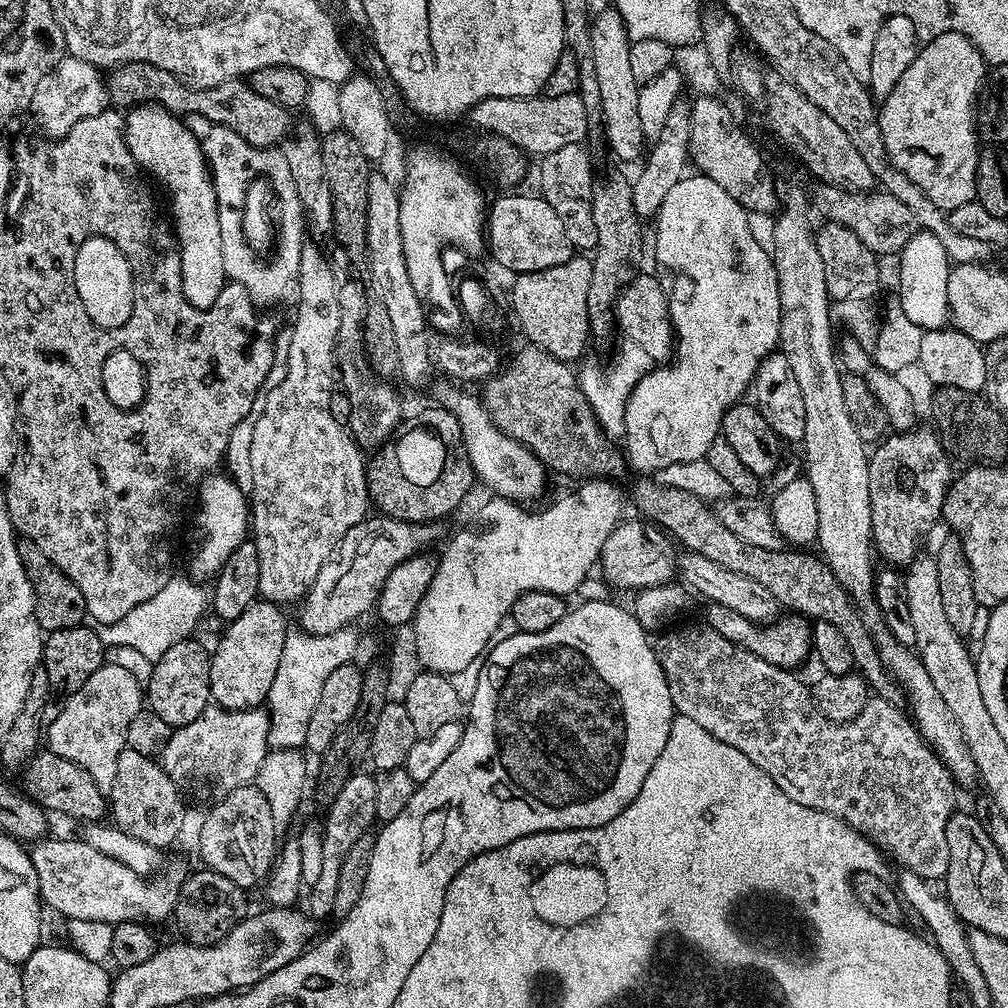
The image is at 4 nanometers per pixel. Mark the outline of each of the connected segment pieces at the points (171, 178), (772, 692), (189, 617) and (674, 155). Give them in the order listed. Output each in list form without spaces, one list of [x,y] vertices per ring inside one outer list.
[[[161,104],[129,107],[124,117],[124,140],[141,169],[164,184],[172,199],[172,216],[176,219],[174,236],[178,241],[184,292],[196,309],[207,310],[218,302],[226,277],[222,266],[220,207],[216,201],[216,185],[208,157],[204,155],[204,144],[190,134],[187,123],[177,113],[169,112]]]
[[[692,624],[689,628],[682,629],[681,632],[670,631],[672,630],[661,631],[655,637],[654,647],[658,662],[666,674],[666,686],[670,686],[672,707],[679,715],[698,722],[698,726],[702,726],[702,730],[714,734],[714,738],[726,742],[726,746],[734,746],[734,750],[742,750],[742,754],[746,754],[746,758],[750,758],[750,762],[754,762],[754,766],[758,766],[776,783],[782,790],[782,794],[786,794],[786,798],[846,822],[853,830],[867,836],[873,844],[883,849],[887,855],[889,852],[901,864],[899,866],[901,869],[918,874],[929,882],[943,881],[946,870],[950,866],[950,849],[946,846],[946,822],[950,822],[953,812],[957,811],[958,808],[958,804],[956,804],[958,785],[951,774],[948,773],[948,768],[940,761],[940,757],[929,748],[924,737],[917,730],[915,723],[910,719],[909,713],[900,704],[891,704],[889,700],[879,698],[869,698],[862,710],[862,714],[858,714],[858,718],[847,720],[841,724],[833,723],[831,725],[832,732],[824,732],[824,727],[826,727],[824,715],[817,708],[809,685],[807,683],[804,685],[796,677],[797,673],[795,671],[779,668],[762,658],[758,658],[750,650],[730,642],[730,638],[722,638],[722,634],[718,634],[718,630],[707,626],[699,628],[698,625]]]
[[[174,574],[166,582],[166,586],[162,586],[162,590],[154,594],[154,598],[146,598],[142,606],[134,606],[134,610],[130,610],[126,618],[118,618],[118,622],[113,624],[96,624],[95,630],[100,641],[108,648],[123,644],[134,646],[142,650],[145,658],[150,658],[154,662],[162,658],[162,654],[166,654],[166,650],[170,650],[174,642],[189,639],[197,631],[200,620],[209,611],[210,592],[207,587],[203,588],[200,585],[203,583],[193,582],[187,575],[185,576]]]
[[[679,98],[674,102],[670,114],[666,114],[666,126],[662,126],[659,136],[655,137],[656,144],[647,149],[642,163],[639,165],[640,173],[632,180],[632,197],[634,210],[642,218],[655,217],[662,202],[666,202],[666,194],[670,194],[673,186],[683,180],[686,169],[690,164],[690,143],[692,137],[692,105],[687,99]]]

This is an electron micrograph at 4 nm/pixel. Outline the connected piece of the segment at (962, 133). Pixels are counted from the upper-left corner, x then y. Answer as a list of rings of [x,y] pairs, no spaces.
[[[947,32],[946,34],[938,34],[938,38],[927,41],[917,51],[914,62],[910,62],[910,66],[906,70],[906,74],[902,74],[902,78],[898,78],[898,86],[894,86],[894,90],[890,90],[890,94],[883,97],[882,103],[878,108],[880,118],[880,129],[882,130],[882,142],[884,143],[884,153],[888,156],[889,162],[893,168],[897,168],[900,172],[906,174],[906,178],[910,178],[910,182],[914,182],[914,186],[918,186],[926,194],[926,198],[930,198],[933,209],[943,210],[945,213],[953,212],[958,206],[966,206],[973,203],[976,198],[976,171],[978,170],[978,158],[980,157],[981,145],[976,145],[976,120],[972,117],[972,107],[976,104],[976,91],[983,89],[986,84],[986,61],[984,55],[974,46],[974,42],[970,42],[968,36],[963,36],[957,32]]]

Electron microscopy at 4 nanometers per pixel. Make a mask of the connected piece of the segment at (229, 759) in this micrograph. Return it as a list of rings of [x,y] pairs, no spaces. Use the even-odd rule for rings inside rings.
[[[209,706],[194,718],[194,722],[173,731],[158,754],[158,763],[181,793],[215,802],[255,781],[259,767],[270,751],[270,729],[272,721],[263,707],[228,712],[219,706]]]

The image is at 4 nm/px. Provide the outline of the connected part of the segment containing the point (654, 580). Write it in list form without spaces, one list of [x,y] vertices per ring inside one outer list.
[[[625,519],[617,524],[610,538],[606,538],[606,546],[602,546],[602,554],[598,561],[599,567],[604,567],[605,578],[620,588],[641,590],[669,583],[678,568],[678,556],[672,553],[673,541],[666,538],[659,527],[643,519],[635,519]]]

